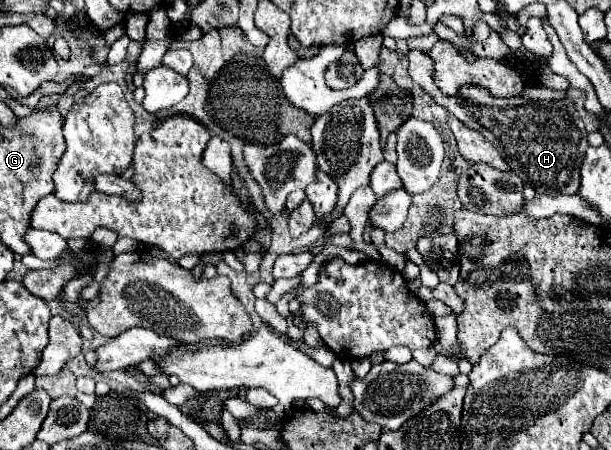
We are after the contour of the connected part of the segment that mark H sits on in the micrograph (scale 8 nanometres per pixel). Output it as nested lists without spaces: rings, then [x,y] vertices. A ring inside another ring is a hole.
[[[408,52],[410,78],[426,90],[436,104],[454,114],[468,128],[484,134],[488,142],[500,150],[504,160],[512,166],[514,174],[522,178],[524,184],[534,186],[540,194],[560,196],[578,194],[580,190],[580,162],[584,160],[588,148],[588,132],[576,110],[566,110],[562,104],[554,102],[534,102],[528,98],[492,98],[488,90],[480,86],[464,86],[458,98],[444,96],[432,82],[432,60],[422,52]]]

